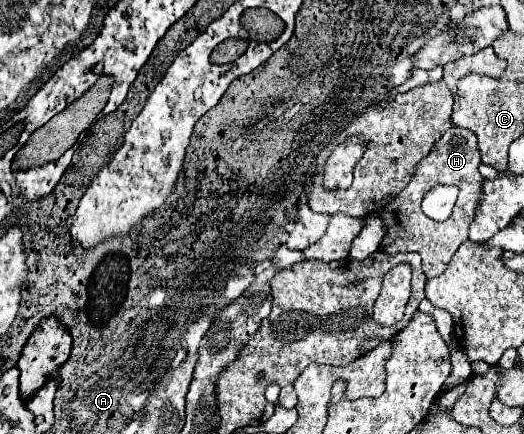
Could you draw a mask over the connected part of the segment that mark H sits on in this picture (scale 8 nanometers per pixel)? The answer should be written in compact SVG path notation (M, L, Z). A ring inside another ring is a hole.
M451 126L441 136L441 140L431 148L425 160L419 164L417 174L407 184L407 188L391 204L377 208L377 216L385 226L385 236L381 238L379 252L387 256L395 256L401 250L419 252L423 258L423 272L427 280L443 274L451 256L467 240L469 224L473 222L475 212L479 210L479 202L483 198L485 178L479 174L479 166L481 166L481 152L477 146L477 136L459 126ZM439 184L447 184L447 186L453 184L459 188L459 198L453 208L453 214L445 222L435 222L429 216L425 216L421 210L421 202L425 194Z

